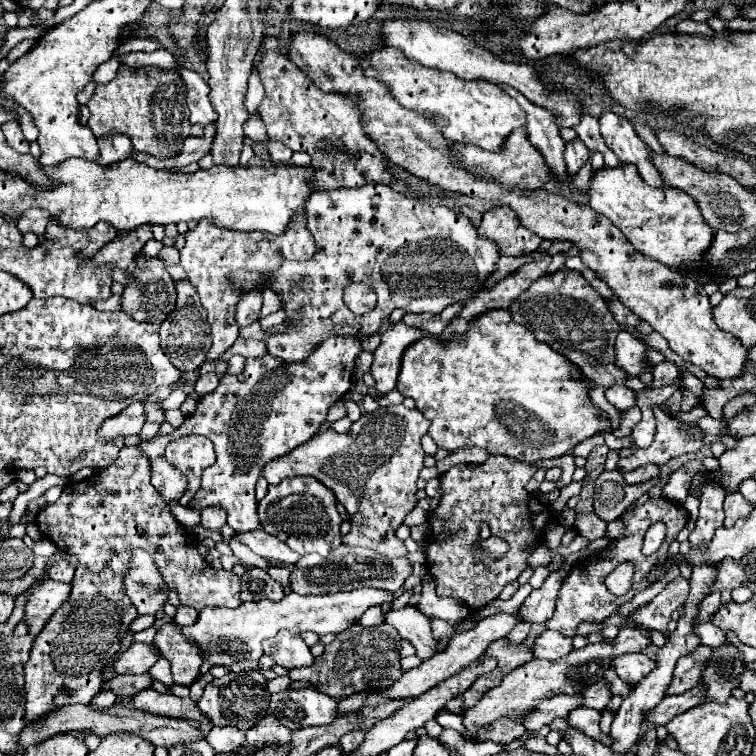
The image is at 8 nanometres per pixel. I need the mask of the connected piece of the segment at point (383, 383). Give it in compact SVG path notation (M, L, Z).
M398 322L382 334L382 342L374 350L374 362L370 368L370 374L376 380L378 396L386 396L390 390L396 388L402 352L408 344L416 342L422 336L424 334L418 328L410 328L404 322Z

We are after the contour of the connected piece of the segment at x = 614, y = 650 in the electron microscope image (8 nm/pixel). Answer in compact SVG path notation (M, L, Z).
M622 626L620 634L614 640L586 644L584 648L572 650L570 654L566 654L560 660L536 660L534 658L532 662L508 672L504 676L502 684L488 690L476 706L462 710L464 726L466 726L466 732L462 736L468 740L476 740L476 730L490 724L492 720L496 720L500 716L510 716L514 720L520 720L526 712L534 710L538 702L542 702L550 696L578 694L586 686L592 686L592 682L598 682L600 678L604 678L604 672L610 668L612 658L616 658L620 654L628 654L628 652L642 652L648 644L652 644L648 630L644 630L640 626Z

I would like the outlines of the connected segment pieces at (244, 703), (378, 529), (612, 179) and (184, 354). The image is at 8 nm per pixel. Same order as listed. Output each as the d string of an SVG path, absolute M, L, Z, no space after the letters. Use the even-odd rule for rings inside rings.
M260 670L248 672L230 672L222 678L214 678L198 702L198 708L210 716L216 726L236 726L240 730L250 730L266 712L268 712L270 692L266 688L266 678Z
M404 404L378 408L372 414L362 414L346 434L328 428L290 454L268 462L262 476L270 484L278 484L288 476L314 476L336 494L336 500L350 516L352 530L344 536L344 544L372 548L388 558L398 558L406 554L406 546L394 532L416 506L416 480L424 468L420 438L428 428L428 418L416 408L410 410Z
M620 164L616 168L600 168L592 172L588 190L592 210L604 214L630 244L670 268L702 266L702 252L708 248L714 232L704 222L696 202L676 188L650 188L638 174L636 166Z
M174 280L178 298L176 308L168 318L160 324L160 346L164 354L170 358L170 362L180 372L194 372L200 368L200 364L206 360L206 354L212 346L212 334L208 330L208 310L204 310L200 296L196 294L196 288L190 280Z

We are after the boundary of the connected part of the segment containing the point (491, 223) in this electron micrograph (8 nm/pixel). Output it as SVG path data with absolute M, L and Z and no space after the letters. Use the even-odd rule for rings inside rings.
M508 206L490 208L482 218L478 234L480 238L498 242L500 254L504 256L534 252L542 242L540 238L536 238L536 234L528 232L528 228L520 226L520 220L516 218L516 214L512 214L512 210L508 210Z

